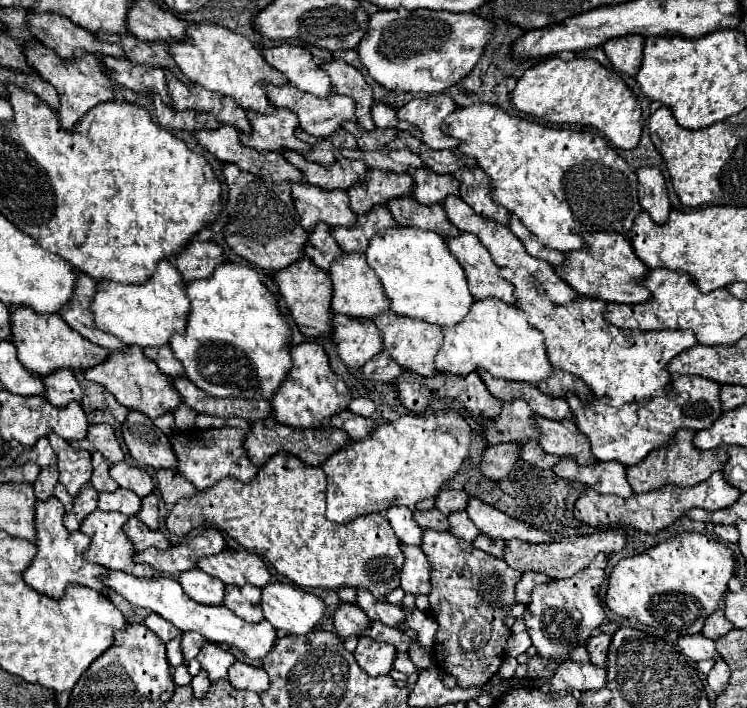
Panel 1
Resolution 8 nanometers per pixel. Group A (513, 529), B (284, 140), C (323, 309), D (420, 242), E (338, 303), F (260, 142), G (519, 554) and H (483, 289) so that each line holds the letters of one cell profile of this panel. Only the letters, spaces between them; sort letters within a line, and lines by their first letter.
A
B F
C
D
E
G
H

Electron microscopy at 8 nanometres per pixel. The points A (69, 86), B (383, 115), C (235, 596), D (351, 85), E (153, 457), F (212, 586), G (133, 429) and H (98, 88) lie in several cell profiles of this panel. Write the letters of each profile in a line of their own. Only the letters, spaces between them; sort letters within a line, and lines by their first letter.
A H
B
C
D
E G
F

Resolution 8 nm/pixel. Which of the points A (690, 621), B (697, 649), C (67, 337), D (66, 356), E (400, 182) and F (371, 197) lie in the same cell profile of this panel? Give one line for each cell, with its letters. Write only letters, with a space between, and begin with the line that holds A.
A
B
C D
E F

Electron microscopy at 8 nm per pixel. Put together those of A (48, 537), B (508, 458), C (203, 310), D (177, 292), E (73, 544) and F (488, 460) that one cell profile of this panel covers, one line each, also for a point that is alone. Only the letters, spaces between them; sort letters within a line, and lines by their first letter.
A E
B F
C
D

